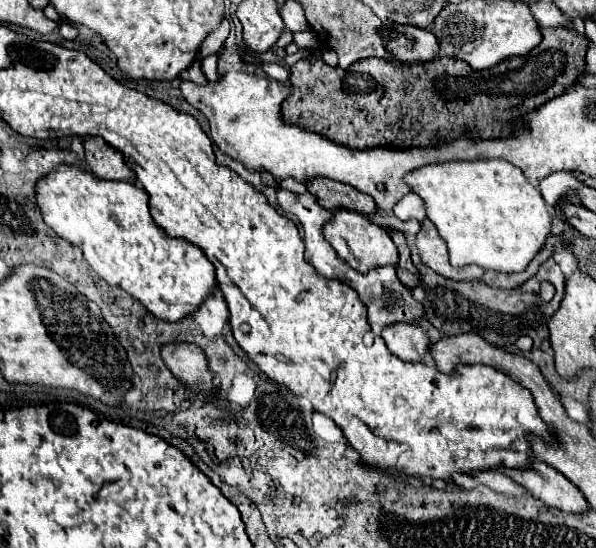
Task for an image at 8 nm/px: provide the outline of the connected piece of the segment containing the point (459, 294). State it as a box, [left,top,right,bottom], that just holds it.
[410,241,564,347]

